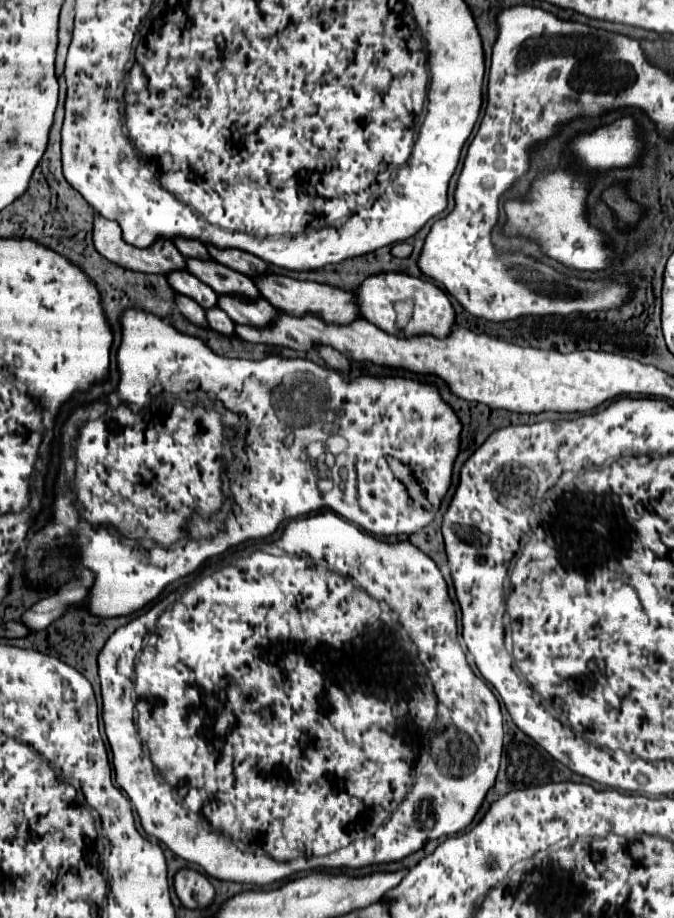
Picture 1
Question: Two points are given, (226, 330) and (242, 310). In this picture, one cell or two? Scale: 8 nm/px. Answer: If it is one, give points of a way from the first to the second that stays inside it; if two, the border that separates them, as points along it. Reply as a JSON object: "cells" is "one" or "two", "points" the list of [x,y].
{"cells":"two","points":[[217,306],[220,309],[222,309],[222,311],[226,313],[226,315],[230,317],[230,319],[235,324]]}

